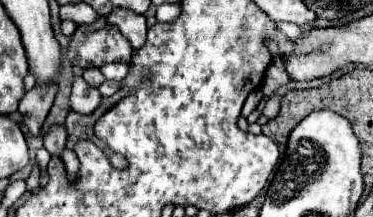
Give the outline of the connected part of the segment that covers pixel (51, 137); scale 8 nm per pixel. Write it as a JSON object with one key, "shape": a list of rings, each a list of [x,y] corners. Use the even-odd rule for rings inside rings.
{"shape":[[[64,125],[52,127],[52,129],[44,135],[44,147],[46,147],[46,151],[50,151],[50,153],[56,155],[56,157],[64,151],[64,143],[66,143],[66,129],[64,129]]]}

